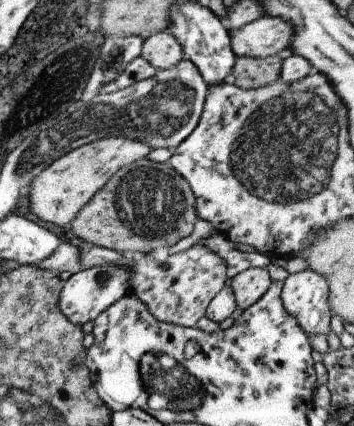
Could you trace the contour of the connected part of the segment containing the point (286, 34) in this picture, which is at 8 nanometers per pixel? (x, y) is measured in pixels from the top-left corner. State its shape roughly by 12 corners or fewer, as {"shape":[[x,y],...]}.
{"shape":[[260,16],[227,33],[235,57],[287,48],[293,26]]}

